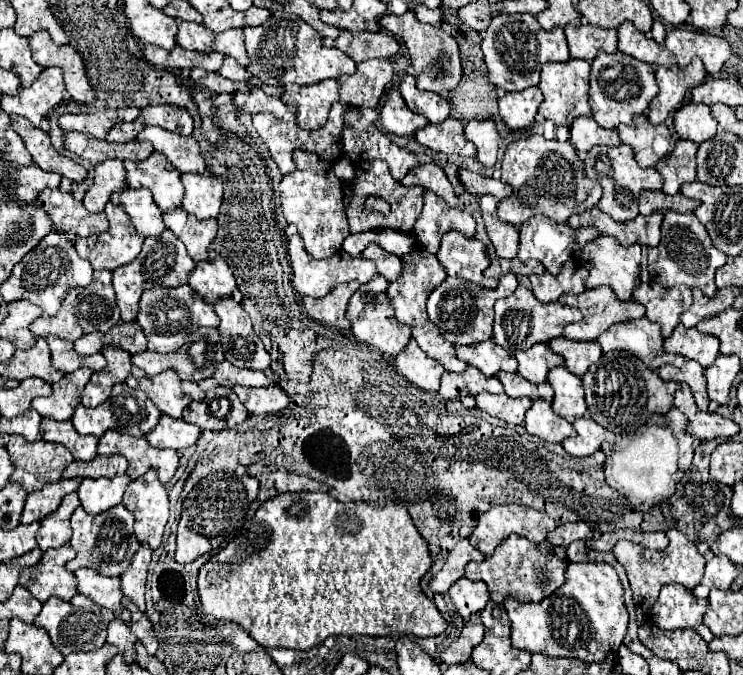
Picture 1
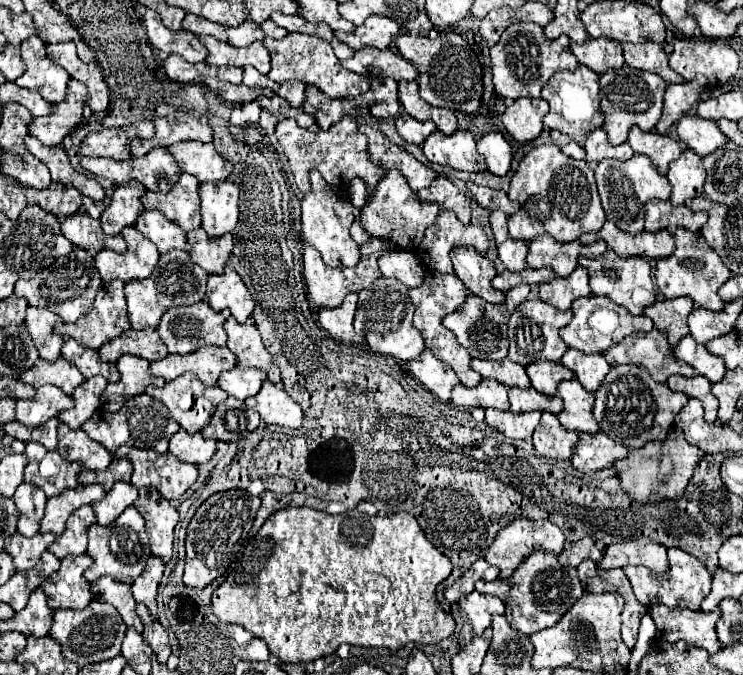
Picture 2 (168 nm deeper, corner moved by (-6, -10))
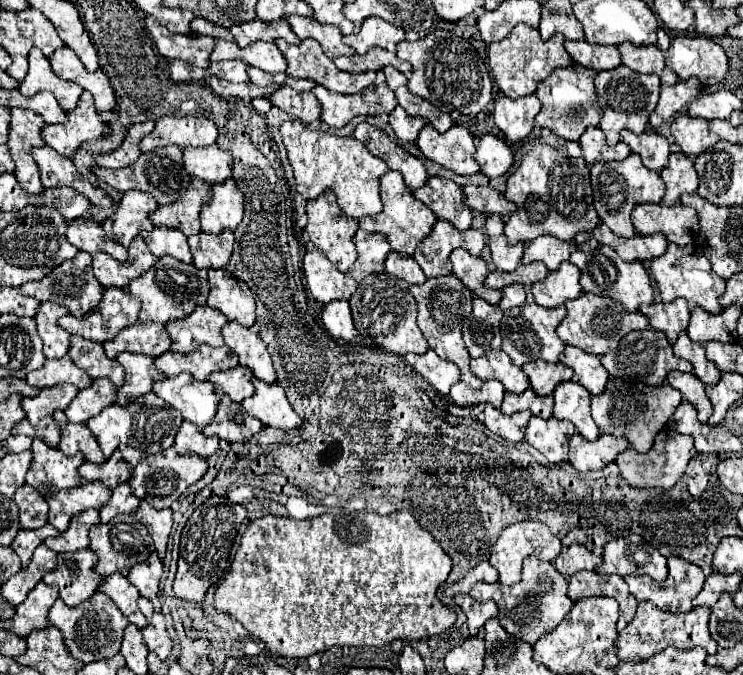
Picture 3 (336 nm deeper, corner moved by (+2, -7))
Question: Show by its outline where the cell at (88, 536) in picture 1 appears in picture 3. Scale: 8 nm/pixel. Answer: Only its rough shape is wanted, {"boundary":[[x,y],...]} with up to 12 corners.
{"boundary":[[132,514],[90,528],[94,572],[128,574],[152,552]]}

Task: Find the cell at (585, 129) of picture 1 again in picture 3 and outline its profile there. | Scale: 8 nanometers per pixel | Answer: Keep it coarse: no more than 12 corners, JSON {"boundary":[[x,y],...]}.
{"boundary":[[588,128],[580,148],[588,164],[622,160],[630,154],[624,142],[608,146],[604,132]]}

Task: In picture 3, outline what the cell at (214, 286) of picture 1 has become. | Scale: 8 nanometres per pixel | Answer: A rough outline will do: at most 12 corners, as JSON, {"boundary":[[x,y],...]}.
{"boundary":[[208,270],[208,306],[254,324],[250,288],[226,270]]}

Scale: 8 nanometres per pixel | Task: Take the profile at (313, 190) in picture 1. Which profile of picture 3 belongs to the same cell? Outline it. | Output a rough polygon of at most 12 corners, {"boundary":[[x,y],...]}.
{"boundary":[[332,192],[308,200],[310,242],[342,272],[356,262],[358,220]]}

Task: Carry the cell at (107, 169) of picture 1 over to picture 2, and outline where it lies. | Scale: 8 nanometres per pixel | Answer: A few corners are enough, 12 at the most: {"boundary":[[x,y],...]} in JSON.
{"boundary":[[140,183],[116,185],[100,217],[106,235],[134,227],[144,211]]}

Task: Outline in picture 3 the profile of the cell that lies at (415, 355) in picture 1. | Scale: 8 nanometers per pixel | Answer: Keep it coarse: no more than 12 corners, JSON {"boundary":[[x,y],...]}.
{"boundary":[[432,350],[406,360],[440,394],[460,380],[456,364]]}

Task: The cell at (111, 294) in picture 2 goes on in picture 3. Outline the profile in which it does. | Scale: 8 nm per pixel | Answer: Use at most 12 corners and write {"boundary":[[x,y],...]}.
{"boundary":[[104,288],[98,308],[58,324],[94,342],[112,340],[138,320],[140,302]]}

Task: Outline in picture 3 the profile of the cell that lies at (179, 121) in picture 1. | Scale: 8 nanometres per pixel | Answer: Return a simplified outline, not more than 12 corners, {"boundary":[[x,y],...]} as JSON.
{"boundary":[[164,116],[142,152],[176,144],[210,146],[216,124],[204,116]]}

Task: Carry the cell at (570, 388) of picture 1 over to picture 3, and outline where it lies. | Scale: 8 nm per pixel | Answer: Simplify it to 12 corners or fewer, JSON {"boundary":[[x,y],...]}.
{"boundary":[[578,382],[554,390],[554,418],[570,420],[586,440],[600,428],[590,392]]}

